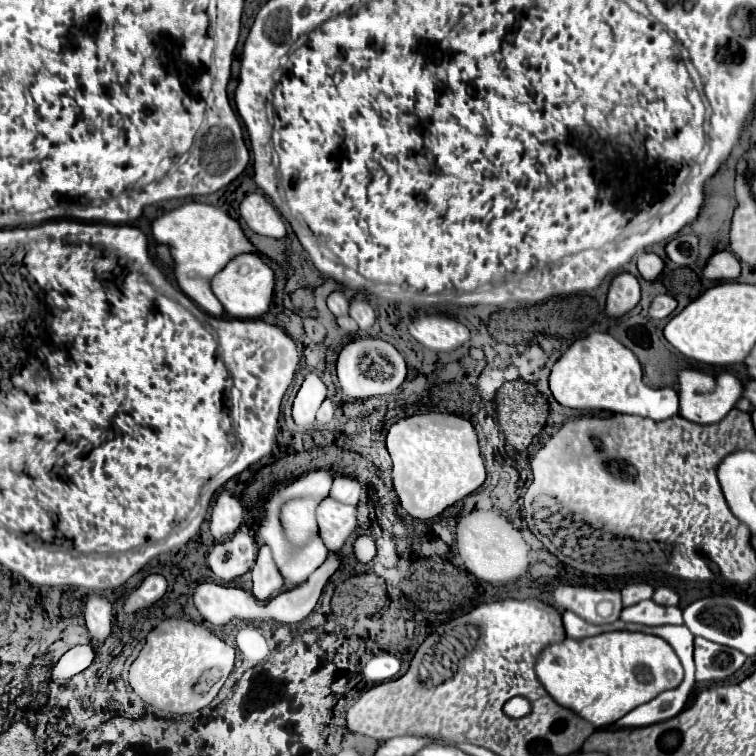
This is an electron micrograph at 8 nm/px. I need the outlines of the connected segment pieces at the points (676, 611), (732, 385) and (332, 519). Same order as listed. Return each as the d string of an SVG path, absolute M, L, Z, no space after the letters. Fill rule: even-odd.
M640 601L638 605L626 607L622 611L622 621L626 623L642 623L642 625L682 625L682 609L680 607L664 607L654 601Z
M684 369L678 375L680 393L680 415L698 424L714 424L721 421L742 397L740 379L729 371L718 374L704 373L698 369Z
M328 497L318 505L316 521L326 549L336 553L356 529L356 507L342 505Z

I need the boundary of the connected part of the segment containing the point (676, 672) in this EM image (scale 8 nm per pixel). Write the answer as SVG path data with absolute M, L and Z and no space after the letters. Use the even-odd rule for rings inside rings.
M612 631L586 639L568 637L548 645L538 655L534 671L546 693L560 707L574 711L594 727L616 723L658 693L678 687L684 677L678 655L664 639L630 631Z

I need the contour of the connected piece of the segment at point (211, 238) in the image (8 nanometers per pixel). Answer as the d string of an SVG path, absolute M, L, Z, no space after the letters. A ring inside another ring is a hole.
M190 201L186 205L180 205L178 209L172 209L158 217L152 223L152 235L158 243L168 245L170 255L174 259L174 275L180 285L180 289L206 313L214 317L224 315L222 303L214 297L210 289L210 279L220 273L234 257L242 253L256 253L256 247L246 237L242 225L232 219L228 213L224 213L218 207Z

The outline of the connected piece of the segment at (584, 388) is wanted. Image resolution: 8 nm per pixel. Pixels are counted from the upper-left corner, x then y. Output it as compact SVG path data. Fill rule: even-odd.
M592 333L574 341L554 363L548 377L554 399L570 409L604 409L626 415L646 415L662 421L678 411L676 391L670 387L652 389L642 383L642 367L636 355L610 333Z

